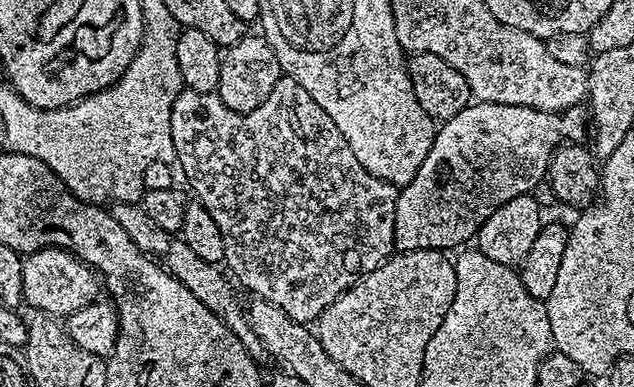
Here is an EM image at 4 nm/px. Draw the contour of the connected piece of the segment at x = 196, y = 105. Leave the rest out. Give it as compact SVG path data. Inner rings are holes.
M289 77L278 79L266 100L256 109L245 113L230 109L216 93L196 93L189 89L183 89L179 91L176 101L172 105L170 128L172 129L172 145L177 166L182 166L182 171L186 174L191 189L194 190L193 198L202 204L204 210L212 217L212 221L216 221L216 225L224 237L225 266L227 268L230 266L234 270L233 278L243 288L246 286L251 291L251 296L267 299L272 305L284 309L284 313L288 313L288 317L292 317L292 321L310 325L325 311L327 300L325 298L318 299L318 294L321 293L322 286L329 279L334 279L335 292L347 291L363 275L374 271L381 263L386 262L391 255L395 254L394 214L396 213L399 188L385 183L383 179L372 177L372 173L368 173L368 169L364 169L364 165L360 165L360 161L356 161L356 153L352 153L348 141L344 141L344 133L340 133L340 129L336 129L332 117L328 117L328 113L324 113L324 109L320 109L320 105L316 105L316 101L312 101L308 89L304 89L304 85L300 85L295 79ZM226 154L239 155L242 159L222 159L222 155Z

